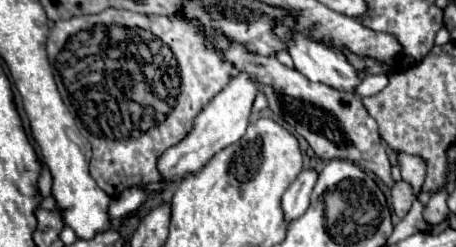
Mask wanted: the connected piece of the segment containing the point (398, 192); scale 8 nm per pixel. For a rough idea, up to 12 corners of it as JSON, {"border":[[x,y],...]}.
{"border":[[406,181],[392,187],[394,213],[402,219],[414,195]]}

